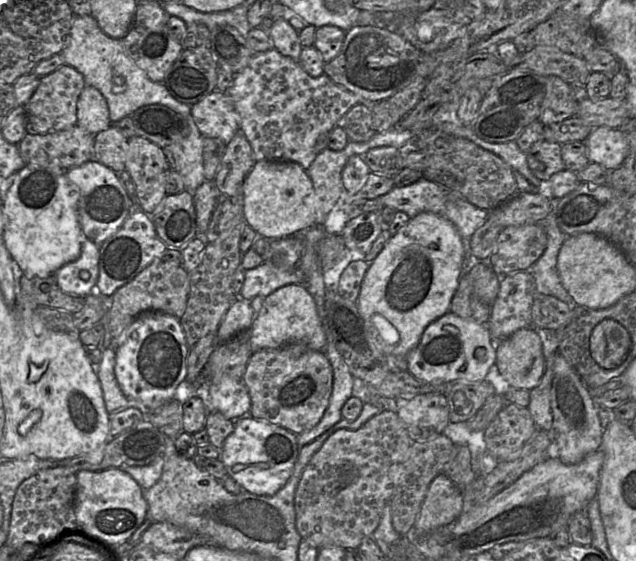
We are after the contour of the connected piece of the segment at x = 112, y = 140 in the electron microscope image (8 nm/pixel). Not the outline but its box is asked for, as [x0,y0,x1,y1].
[94,125,128,172]

